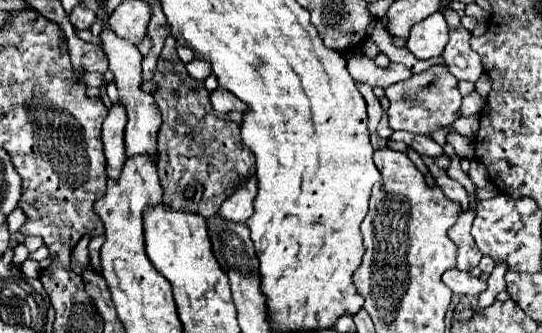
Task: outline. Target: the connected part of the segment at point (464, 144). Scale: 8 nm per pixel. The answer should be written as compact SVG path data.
M449 131L449 133L447 133L447 143L453 145L453 149L455 149L455 153L457 153L459 157L471 157L471 159L475 157L473 141L471 141L469 137L463 137L463 135L455 133L455 131Z

